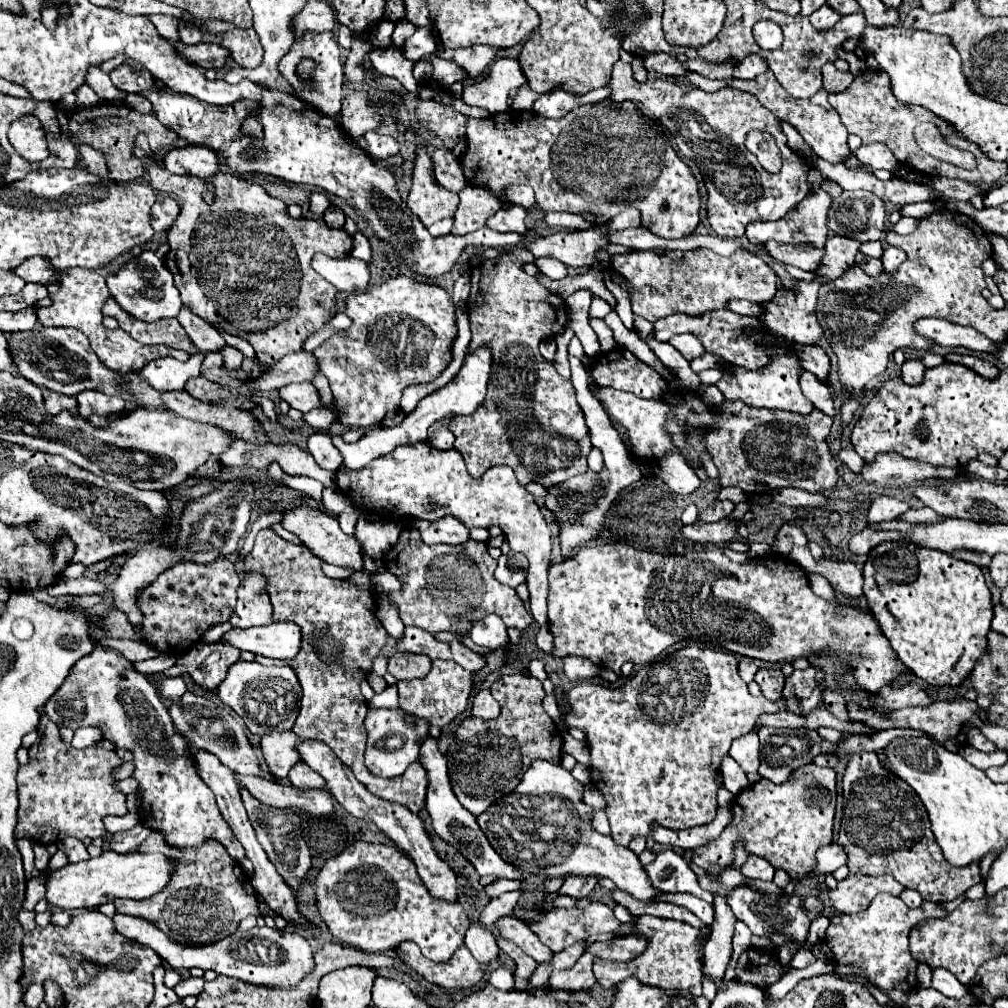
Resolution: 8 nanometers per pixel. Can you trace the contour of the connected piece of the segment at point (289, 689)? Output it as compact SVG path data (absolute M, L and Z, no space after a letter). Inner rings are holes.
M237 661L237 663L235 663L235 665L231 665L231 667L229 667L229 671L227 671L227 677L225 677L225 679L223 679L223 683L221 683L221 685L219 685L219 687L217 687L217 697L221 697L221 701L223 701L223 703L225 703L225 705L228 705L228 706L229 706L229 707L231 707L231 708L232 708L232 709L233 709L233 710L234 710L234 711L235 711L235 712L236 712L236 713L237 713L237 714L238 714L238 715L239 715L239 716L240 716L240 717L242 717L242 718L243 718L243 719L244 719L244 720L246 720L246 722L245 722L245 724L246 724L246 726L247 726L247 727L248 727L248 729L249 729L249 730L250 730L250 732L251 732L251 733L252 733L252 734L255 734L255 735L259 735L259 736L262 736L262 735L264 735L264 734L265 734L265 733L267 733L267 732L269 732L269 729L270 729L270 730L275 730L275 731L277 731L277 732L280 732L280 733L281 733L281 732L283 732L283 731L288 731L288 730L290 730L290 729L291 729L291 727L293 727L293 723L295 723L295 719L297 719L297 713L299 713L299 699L301 699L301 685L299 685L299 681L297 681L297 675L295 675L295 671L293 671L293 669L289 669L289 667L265 667L265 665L259 665L259 663L255 663L255 661L253 661L253 663L247 663L247 661ZM275 705L279 705L279 707L283 707L283 709L279 709L279 711L283 711L283 721L282 721L282 722L280 722L280 723L279 723L279 724L278 724L278 725L276 725L276 726L275 726L275 727L270 727L270 728L268 728L268 727L265 727L265 726L262 726L262 725L260 725L260 724L264 724L264 723L265 723L265 722L266 722L266 720L267 720L267 718L268 718L268 711L273 711L273 709L275 709L275 711L277 711L277 707L275 707ZM248 711L249 711L249 713L258 713L258 712L259 712L259 713L258 713L258 714L257 714L257 716L256 716L256 720L257 720L257 721L258 721L258 722L259 722L259 723L260 723L260 724L258 724L258 723L256 723L256 722L255 722L255 721L253 721L253 719L251 719L251 718L250 718L250 716L249 716L249 714L248 714Z

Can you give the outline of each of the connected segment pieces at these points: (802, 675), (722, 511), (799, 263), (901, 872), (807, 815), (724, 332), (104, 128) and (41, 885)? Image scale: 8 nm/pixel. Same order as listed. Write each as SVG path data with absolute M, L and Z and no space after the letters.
M807 667L805 671L793 671L793 675L785 679L785 689L783 689L783 697L787 701L789 711L801 713L799 699L809 697L813 689L815 689L815 667Z
M717 501L717 503L713 503L713 505L709 505L701 515L699 515L699 519L703 519L703 521L719 521L719 519L725 519L725 517L729 517L731 513L733 513L733 509L735 509L735 503L733 501Z
M767 241L765 249L777 261L799 267L803 271L817 269L817 265L821 265L821 257L825 255L825 249L813 249L813 245L785 245L777 241Z
M861 751L851 755L847 769L843 773L843 821L839 829L839 845L845 849L849 861L851 873L863 873L863 875L893 875L905 889L915 889L923 895L925 901L953 901L959 895L963 895L973 885L981 883L979 865L971 867L951 867L945 857L941 855L941 847L937 845L933 831L929 827L927 809L921 805L921 799L917 793L901 779L897 779L895 773L885 769L875 751Z
M805 765L789 777L783 785L761 779L755 785L743 789L731 803L731 821L723 829L717 841L701 845L693 851L693 861L709 875L719 875L719 869L731 865L735 859L735 843L743 843L747 855L763 857L775 869L783 869L791 879L807 879L809 869L817 863L815 853L819 847L833 841L833 817L835 817L835 771L829 767Z
M719 309L713 313L703 313L701 317L685 317L685 313L675 313L669 317L663 317L653 323L655 327L655 337L657 341L669 341L673 335L679 333L693 333L699 337L699 341L705 345L705 349L713 355L723 357L731 365L739 365L743 369L761 369L769 363L769 349L765 345L757 347L757 317L747 317L747 315L737 315L727 309Z
M107 103L107 105L97 105L93 109L81 109L77 113L77 108L69 117L69 133L68 138L77 145L77 143L89 143L93 145L97 151L103 151L107 157L107 167L109 167L109 179L117 181L117 183L127 183L127 181L135 181L139 179L145 169L141 159L133 157L131 149L135 147L135 135L137 133L145 133L149 139L149 145L153 151L157 151L159 147L169 145L173 139L177 139L177 135L167 129L165 125L159 125L157 117L153 115L143 115L135 109L129 109L125 105L117 105L117 103Z
M41 873L39 877L33 877L27 881L27 899L23 903L23 909L33 911L35 905L45 897L45 877L47 873Z

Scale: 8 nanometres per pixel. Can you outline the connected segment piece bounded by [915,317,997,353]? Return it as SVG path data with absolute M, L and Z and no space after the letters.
M923 317L915 323L915 331L939 347L963 345L967 349L985 351L985 353L995 353L995 349L997 349L995 343L991 339L987 339L983 333L979 333L971 327L963 327L963 325L945 321L945 319Z

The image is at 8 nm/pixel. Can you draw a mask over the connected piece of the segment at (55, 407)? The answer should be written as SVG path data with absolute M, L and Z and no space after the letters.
M43 389L43 397L45 397L45 409L49 415L57 415L63 409L71 411L73 415L77 413L77 399L75 397L65 397L65 395L53 393L49 389Z

